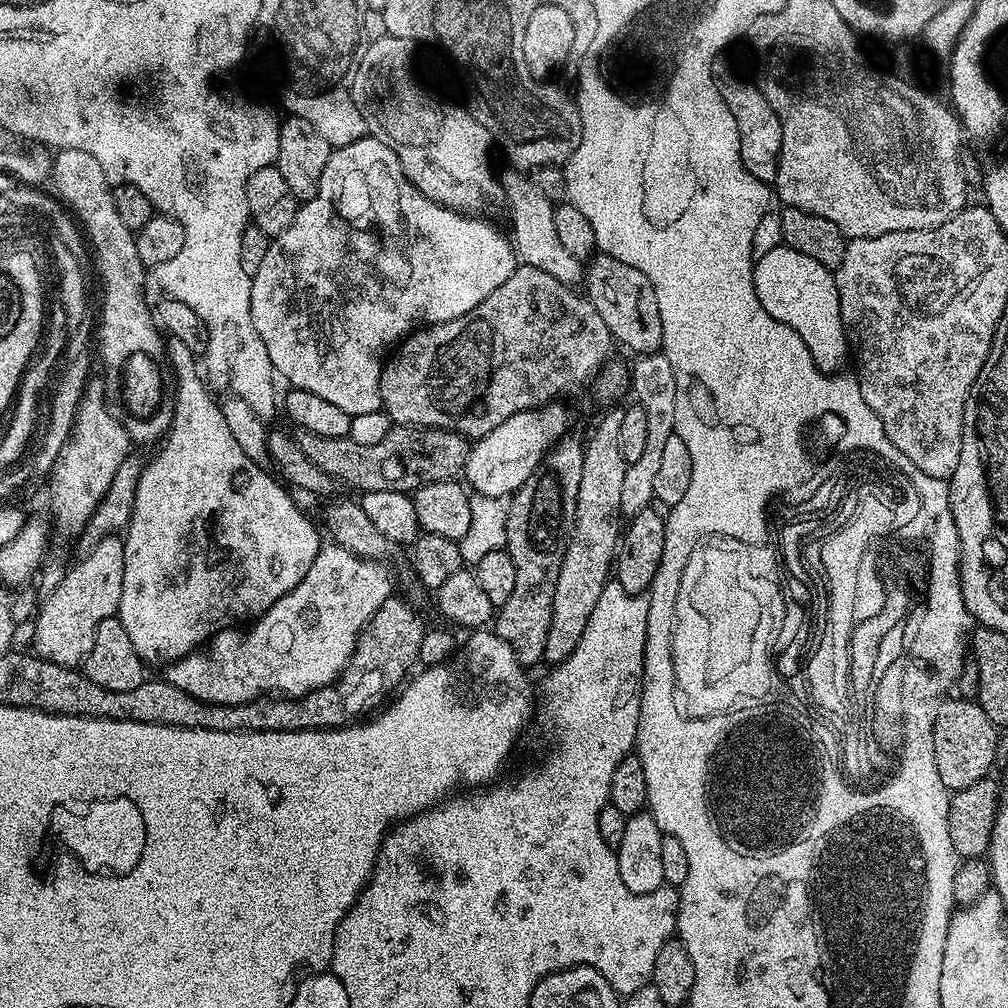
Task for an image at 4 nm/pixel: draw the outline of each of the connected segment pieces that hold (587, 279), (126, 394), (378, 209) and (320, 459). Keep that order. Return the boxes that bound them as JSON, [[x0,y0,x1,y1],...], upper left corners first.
[[582,251,663,356],[50,147,172,445],[250,134,514,417],[299,426,470,494]]

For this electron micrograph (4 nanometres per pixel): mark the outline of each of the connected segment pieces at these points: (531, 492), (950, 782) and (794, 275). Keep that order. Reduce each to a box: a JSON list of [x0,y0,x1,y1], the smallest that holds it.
[[494,438,584,666],[932,698,997,790],[752,246,850,374]]

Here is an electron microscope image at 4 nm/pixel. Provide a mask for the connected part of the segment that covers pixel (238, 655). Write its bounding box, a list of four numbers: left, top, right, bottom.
[166,547,394,704]

